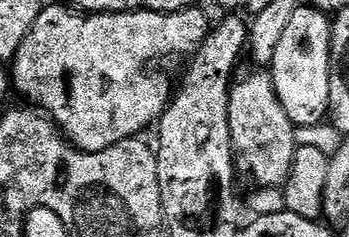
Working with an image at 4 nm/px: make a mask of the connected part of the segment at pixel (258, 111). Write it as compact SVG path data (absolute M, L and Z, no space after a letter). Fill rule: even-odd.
M257 69L243 81L232 84L229 103L231 143L238 172L255 179L262 188L280 188L291 173L299 146L297 127L292 123L275 91L270 70Z

